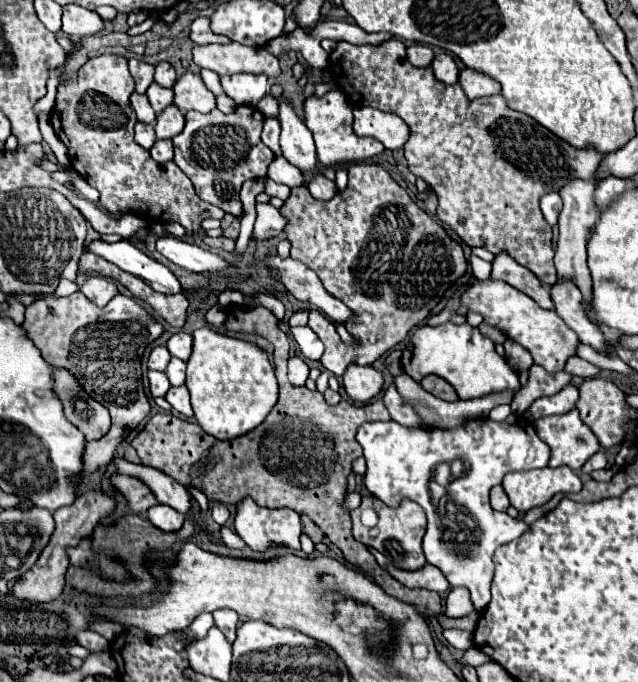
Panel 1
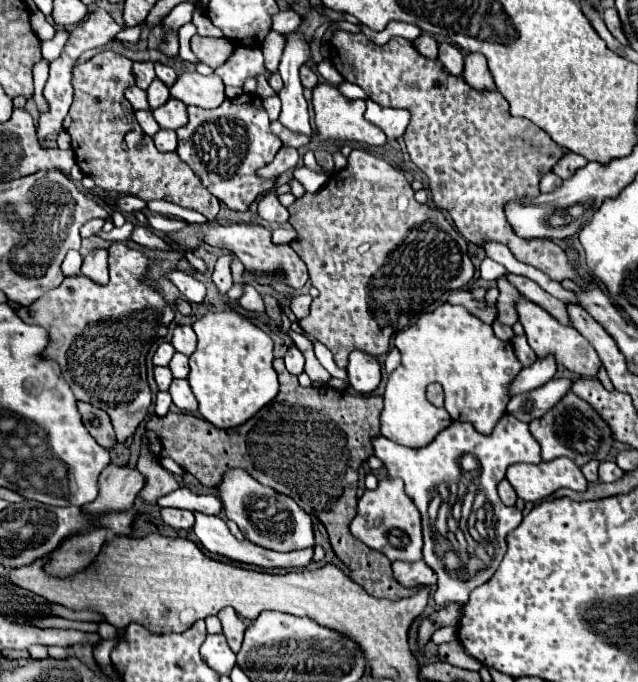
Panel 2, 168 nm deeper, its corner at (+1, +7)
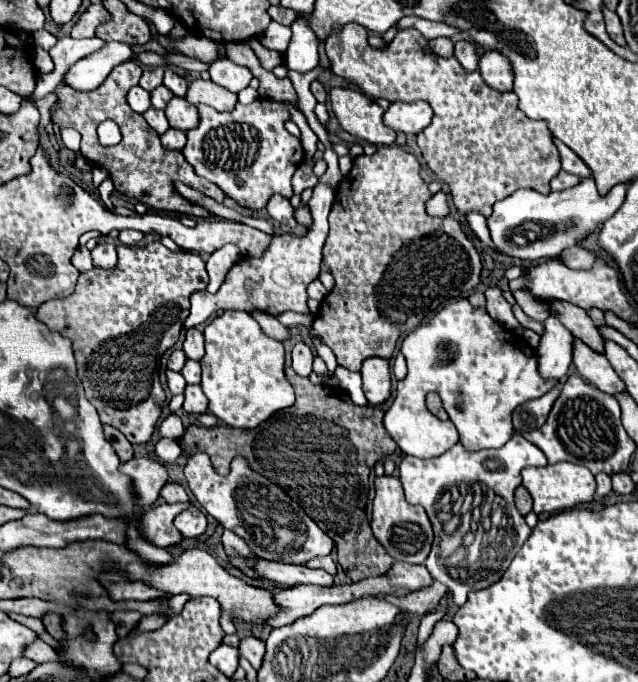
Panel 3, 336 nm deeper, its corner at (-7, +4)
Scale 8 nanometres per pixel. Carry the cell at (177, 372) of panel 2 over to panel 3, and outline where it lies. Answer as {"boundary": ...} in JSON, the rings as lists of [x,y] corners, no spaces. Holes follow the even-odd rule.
{"boundary":[[[186,361],[184,369],[180,371],[186,379],[186,383],[200,383],[200,363],[196,361]]]}

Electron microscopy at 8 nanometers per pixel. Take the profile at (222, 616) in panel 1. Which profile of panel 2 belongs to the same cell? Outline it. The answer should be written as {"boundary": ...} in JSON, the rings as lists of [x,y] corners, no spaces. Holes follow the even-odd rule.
{"boundary":[[[224,608],[220,614],[218,614],[220,622],[222,622],[222,628],[224,628],[224,636],[228,640],[228,646],[232,648],[232,652],[240,652],[240,646],[242,646],[242,640],[244,640],[244,632],[246,632],[246,624],[238,618],[238,614],[232,610],[232,608]]]}

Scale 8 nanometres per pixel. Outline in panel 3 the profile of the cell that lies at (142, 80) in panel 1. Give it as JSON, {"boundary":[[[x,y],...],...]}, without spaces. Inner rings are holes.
{"boundary":[[[162,67],[144,69],[144,75],[142,75],[142,79],[140,79],[140,87],[146,89],[146,91],[156,89],[158,85],[162,85],[162,75],[164,75],[164,69],[162,69]]]}

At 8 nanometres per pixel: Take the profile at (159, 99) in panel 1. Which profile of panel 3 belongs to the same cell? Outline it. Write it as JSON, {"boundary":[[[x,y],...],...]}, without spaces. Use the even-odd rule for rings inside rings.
{"boundary":[[[164,85],[156,87],[150,95],[152,95],[152,107],[154,107],[154,109],[164,109],[164,107],[168,105],[168,101],[174,97],[174,95],[170,93],[170,89],[166,89]]]}

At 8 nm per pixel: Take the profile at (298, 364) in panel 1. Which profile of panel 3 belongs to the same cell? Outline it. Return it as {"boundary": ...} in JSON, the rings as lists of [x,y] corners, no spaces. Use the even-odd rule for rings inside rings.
{"boundary":[[[296,343],[292,349],[292,369],[302,375],[308,377],[312,373],[312,349],[306,343]]]}

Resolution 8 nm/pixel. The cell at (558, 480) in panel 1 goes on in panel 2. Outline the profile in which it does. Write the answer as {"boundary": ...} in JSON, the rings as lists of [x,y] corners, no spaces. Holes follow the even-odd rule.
{"boundary":[[[556,458],[540,464],[512,464],[506,472],[518,498],[540,502],[560,488],[584,492],[588,482],[570,458]]]}

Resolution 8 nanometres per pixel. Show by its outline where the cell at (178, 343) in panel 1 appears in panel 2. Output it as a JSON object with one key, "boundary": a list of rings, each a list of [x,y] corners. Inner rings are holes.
{"boundary":[[[176,326],[172,336],[172,346],[176,348],[176,352],[190,356],[196,350],[196,334],[192,326]]]}

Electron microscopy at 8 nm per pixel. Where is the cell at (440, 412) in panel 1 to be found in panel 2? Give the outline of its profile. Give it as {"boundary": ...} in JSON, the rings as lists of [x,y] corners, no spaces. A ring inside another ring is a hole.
{"boundary":[[[544,356],[544,358],[536,358],[534,364],[522,368],[522,372],[518,374],[518,380],[512,382],[510,390],[512,394],[518,392],[530,392],[542,384],[546,384],[548,380],[552,380],[556,374],[556,360],[554,356]]]}

